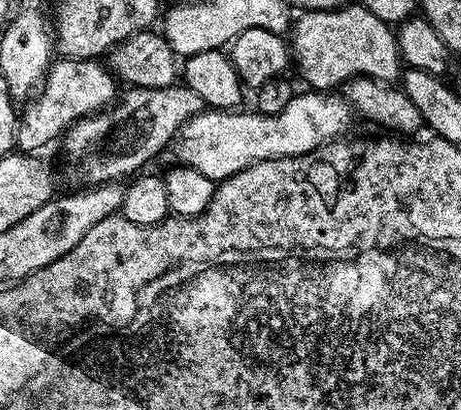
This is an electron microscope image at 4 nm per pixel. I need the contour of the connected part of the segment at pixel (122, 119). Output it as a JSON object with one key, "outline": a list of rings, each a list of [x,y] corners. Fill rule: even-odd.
{"outline":[[[175,83],[163,89],[136,89],[133,87],[125,90],[127,93],[117,98],[101,113],[94,114],[93,117],[81,117],[66,130],[61,138],[60,145],[66,148],[66,157],[70,160],[70,165],[74,168],[74,173],[78,177],[83,177],[87,186],[105,185],[107,183],[118,183],[131,175],[137,174],[162,148],[169,146],[178,132],[182,129],[185,121],[195,117],[197,113],[203,112],[204,106],[202,98],[197,97],[191,89]]]}

